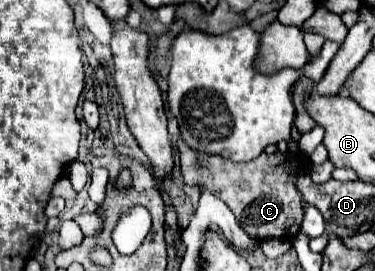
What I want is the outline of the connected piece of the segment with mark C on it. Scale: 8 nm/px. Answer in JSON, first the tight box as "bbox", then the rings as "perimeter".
{"bbox":[178,139,310,241],"perimeter":[[[182,139],[178,141],[180,149],[180,163],[182,163],[182,177],[186,185],[198,185],[208,189],[214,197],[224,201],[230,211],[236,215],[240,227],[254,237],[256,241],[264,241],[268,237],[276,237],[282,241],[292,241],[304,217],[302,197],[296,189],[296,179],[300,173],[308,173],[310,161],[302,153],[294,155],[290,151],[266,155],[262,153],[250,163],[234,163],[222,155],[206,155],[192,147],[188,147]]]}

